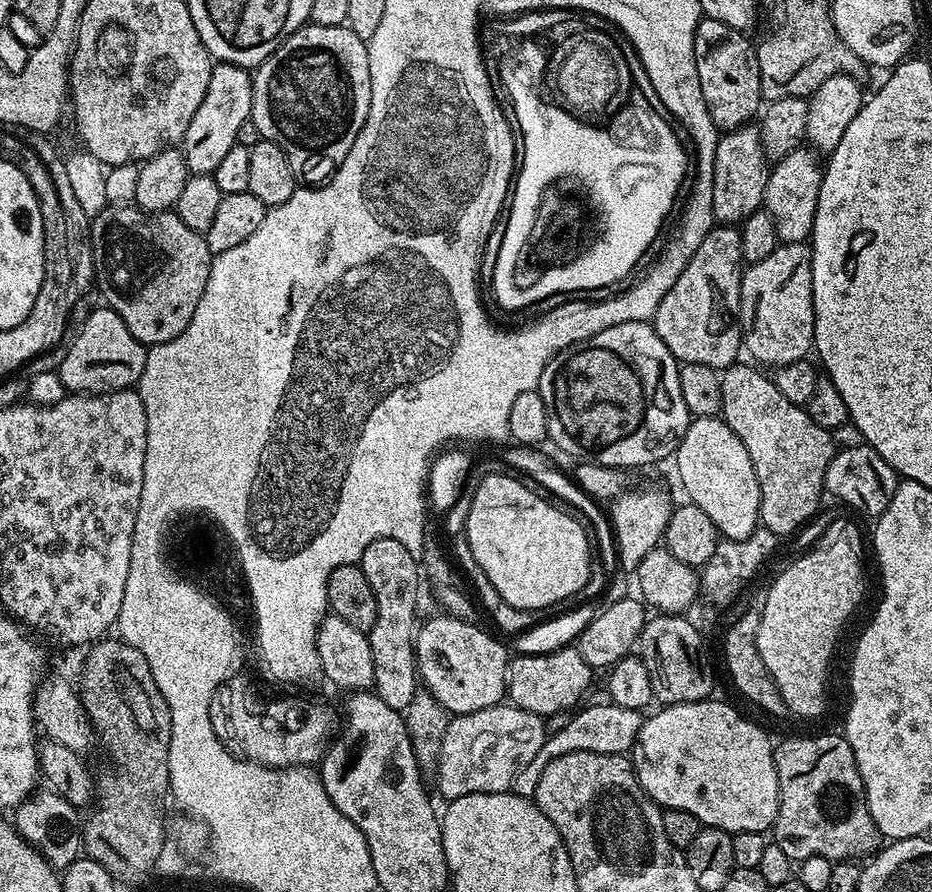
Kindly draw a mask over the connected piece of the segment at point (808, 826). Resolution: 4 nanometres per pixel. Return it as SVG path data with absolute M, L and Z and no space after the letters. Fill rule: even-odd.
M824 732L821 736L792 736L777 743L774 748L774 762L778 770L778 814L770 832L774 843L782 846L786 858L794 862L812 860L821 856L827 862L855 861L856 856L868 858L881 847L882 837L874 818L870 818L868 804L864 800L864 783L854 762L854 750L843 735Z

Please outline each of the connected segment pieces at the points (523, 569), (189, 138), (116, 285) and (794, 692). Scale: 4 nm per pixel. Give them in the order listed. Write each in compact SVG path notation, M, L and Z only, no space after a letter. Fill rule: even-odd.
M512 474L485 476L479 481L477 489L474 490L463 536L467 538L475 561L491 585L506 602L516 608L548 607L554 603L571 601L576 592L586 586L590 562L594 559L594 552L588 545L590 536L585 525L571 511L553 502L542 501L538 494L526 488L523 479Z
M217 63L210 74L210 86L206 86L206 98L202 106L190 118L186 134L182 141L184 161L192 174L211 174L222 162L222 158L235 146L238 130L242 122L252 115L252 76L249 69L240 68L237 64Z
M127 204L102 209L97 216L91 217L90 227L96 231L96 260L101 283L108 294L104 304L114 309L118 318L126 322L130 334L134 334L134 338L146 346L178 338L178 334L190 326L198 298L202 298L202 290L206 290L206 282L210 278L213 254L203 235L190 230L190 226L186 226L186 222L182 222L175 211L144 212Z
M836 544L828 552L805 551L805 556L788 564L776 576L776 581L768 588L764 604L759 605L758 654L782 694L784 707L796 716L820 716L824 712L824 683L828 680L828 659L832 656L832 647L840 636L840 627L852 616L852 611L860 604L864 596L864 578L866 568L856 568L856 556Z

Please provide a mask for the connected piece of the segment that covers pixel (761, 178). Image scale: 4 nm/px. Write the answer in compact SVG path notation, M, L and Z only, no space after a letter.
M745 126L725 131L716 141L714 154L714 218L724 226L739 226L750 214L761 211L770 161L764 154L760 129Z

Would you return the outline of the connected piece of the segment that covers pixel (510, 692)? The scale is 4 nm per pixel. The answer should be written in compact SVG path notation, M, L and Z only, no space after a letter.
M567 646L550 653L516 654L508 662L506 696L517 708L551 718L555 712L567 713L581 703L579 700L583 698L584 691L592 684L592 676L593 668L586 662L586 658L582 658L576 646Z

